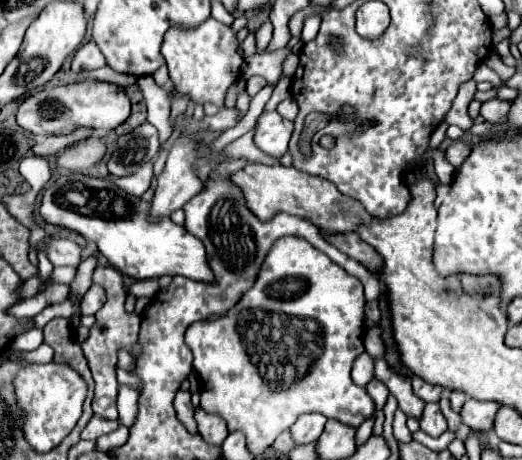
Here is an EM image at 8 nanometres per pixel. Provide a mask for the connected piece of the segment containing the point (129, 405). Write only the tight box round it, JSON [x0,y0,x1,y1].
[117,386,137,428]

